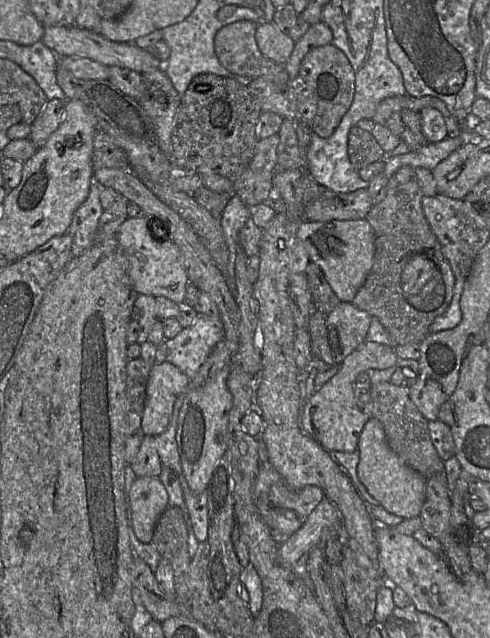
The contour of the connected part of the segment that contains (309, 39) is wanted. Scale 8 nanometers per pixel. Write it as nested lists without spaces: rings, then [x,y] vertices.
[[[324,21],[310,25],[300,40],[295,42],[291,56],[285,64],[290,78],[299,84],[299,69],[305,55],[313,48],[331,44],[332,41],[332,30]]]

